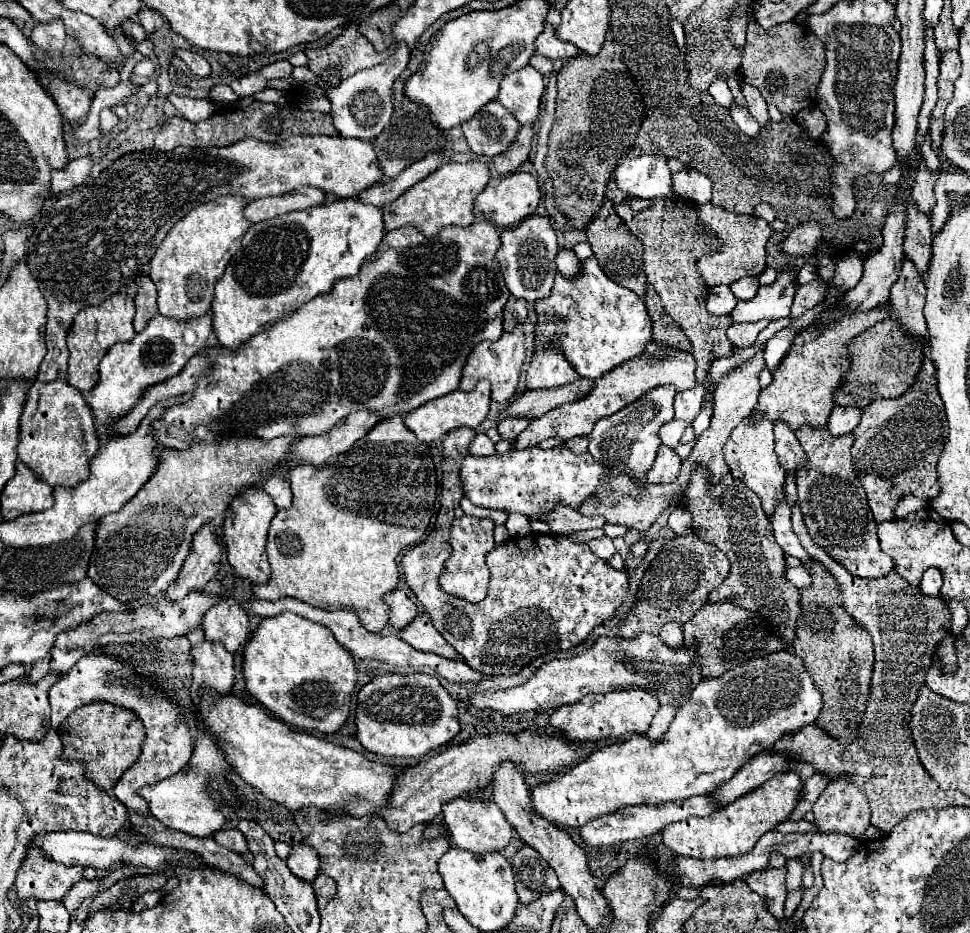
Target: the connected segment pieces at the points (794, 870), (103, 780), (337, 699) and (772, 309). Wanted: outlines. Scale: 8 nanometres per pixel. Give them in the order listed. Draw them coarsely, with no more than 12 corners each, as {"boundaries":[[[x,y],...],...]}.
{"boundaries":[[[796,859],[786,863],[786,887],[798,889],[802,881],[802,863]],[[78,707],[62,721],[62,759],[110,791],[146,737],[134,711]],[[284,611],[242,655],[246,691],[320,733],[344,725],[352,655]],[[786,267],[750,301],[738,301],[734,323],[780,319],[800,283]]]}

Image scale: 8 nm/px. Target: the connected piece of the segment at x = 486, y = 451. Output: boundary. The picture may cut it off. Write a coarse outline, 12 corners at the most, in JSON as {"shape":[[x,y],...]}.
{"shape":[[476,435],[468,447],[470,455],[492,455],[494,443]]}

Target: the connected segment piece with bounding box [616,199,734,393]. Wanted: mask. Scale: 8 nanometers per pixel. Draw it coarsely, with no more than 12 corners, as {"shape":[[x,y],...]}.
{"shape":[[654,199],[618,217],[644,245],[644,271],[684,329],[696,383],[734,345],[730,315],[706,309],[696,261],[716,243],[692,201]]}

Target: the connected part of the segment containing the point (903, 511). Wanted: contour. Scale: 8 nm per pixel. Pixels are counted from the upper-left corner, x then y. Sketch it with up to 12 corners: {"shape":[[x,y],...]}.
{"shape":[[902,497],[894,509],[894,519],[922,509],[924,499]]}

